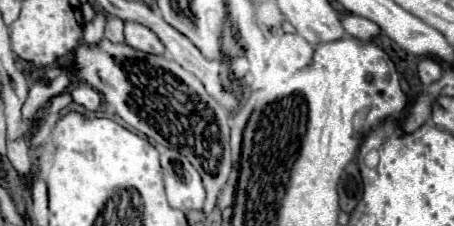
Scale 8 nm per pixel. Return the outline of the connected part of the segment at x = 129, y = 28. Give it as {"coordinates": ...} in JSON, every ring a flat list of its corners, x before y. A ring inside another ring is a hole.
{"coordinates":[[126,22,124,26,124,38,126,38,126,44,140,50,140,52,148,52,148,54,164,54,164,46,162,42,158,40,158,36,144,28,142,24,136,24,136,22]]}

